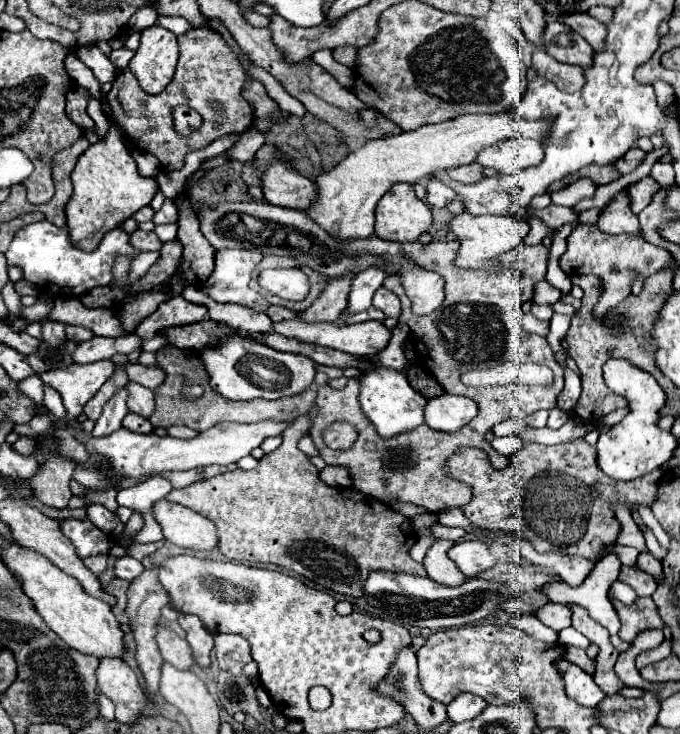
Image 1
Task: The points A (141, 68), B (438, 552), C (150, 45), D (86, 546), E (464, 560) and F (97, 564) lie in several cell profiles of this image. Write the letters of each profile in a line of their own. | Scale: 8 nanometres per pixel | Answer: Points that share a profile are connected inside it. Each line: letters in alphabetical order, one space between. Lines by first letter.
A C
B
D
E
F

